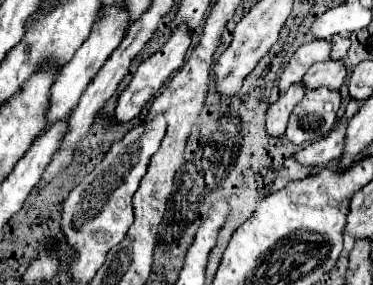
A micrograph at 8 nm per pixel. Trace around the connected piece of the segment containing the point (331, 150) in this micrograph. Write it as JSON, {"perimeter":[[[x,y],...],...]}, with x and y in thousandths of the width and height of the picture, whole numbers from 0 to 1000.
{"perimeter":[[[912,432],[901,453],[890,453],[890,467],[879,467],[879,481],[863,481],[858,495],[815,516],[788,551],[810,579],[869,586],[879,565],[895,565],[901,551],[912,551],[922,523],[922,453],[928,453],[928,432]]]}

